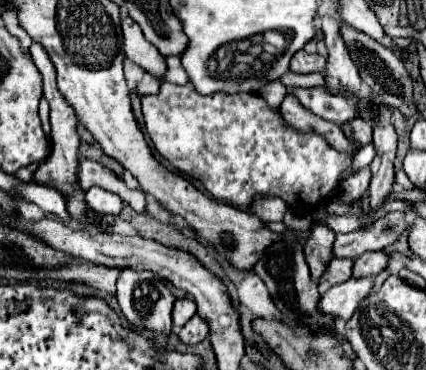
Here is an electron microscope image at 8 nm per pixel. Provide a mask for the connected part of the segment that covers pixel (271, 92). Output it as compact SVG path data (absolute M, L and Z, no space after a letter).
M277 80L277 82L267 84L267 88L265 88L265 90L261 90L259 94L267 100L267 104L269 104L271 108L275 108L275 110L279 112L279 106L281 106L281 102L283 102L285 94L287 94L287 88L285 88L285 86L281 86L281 84L279 84L279 80Z

